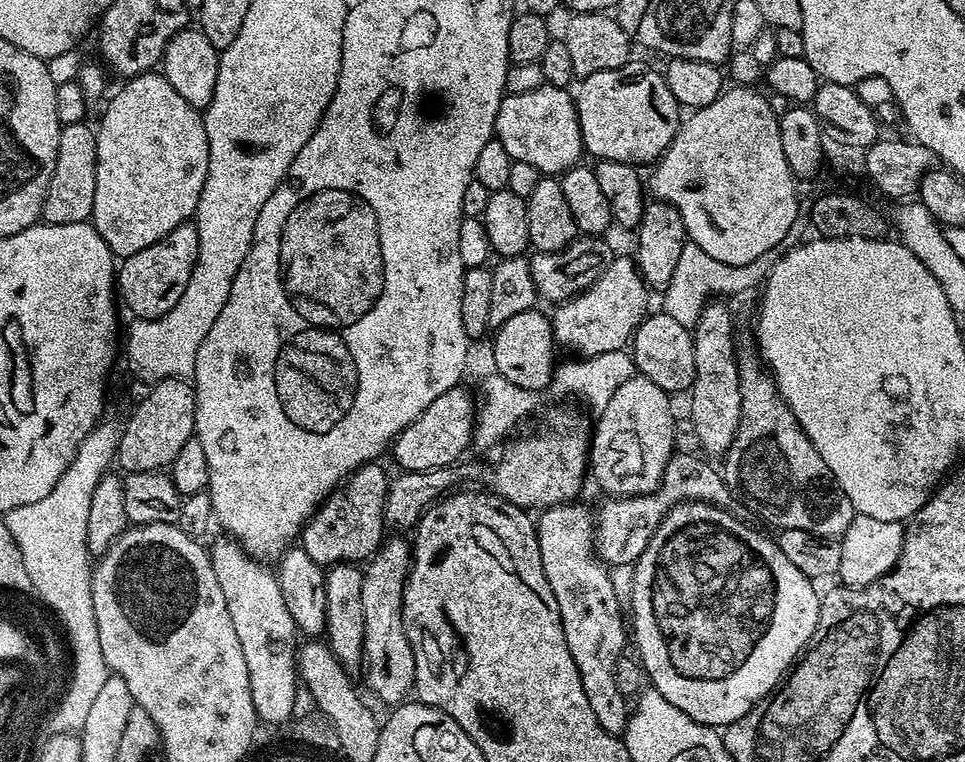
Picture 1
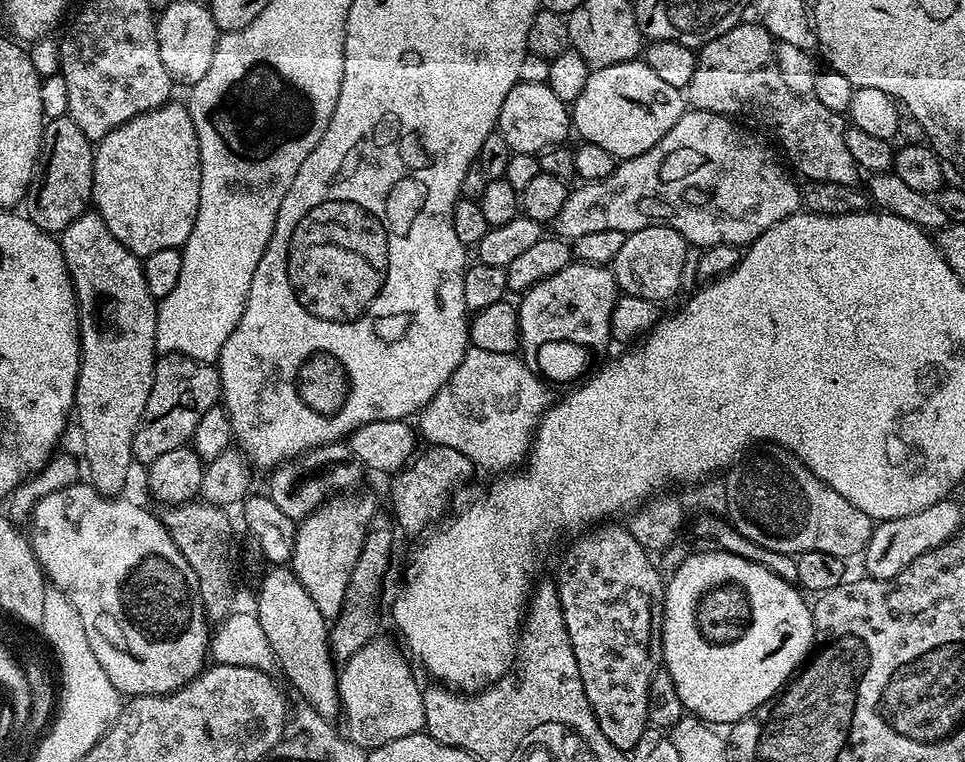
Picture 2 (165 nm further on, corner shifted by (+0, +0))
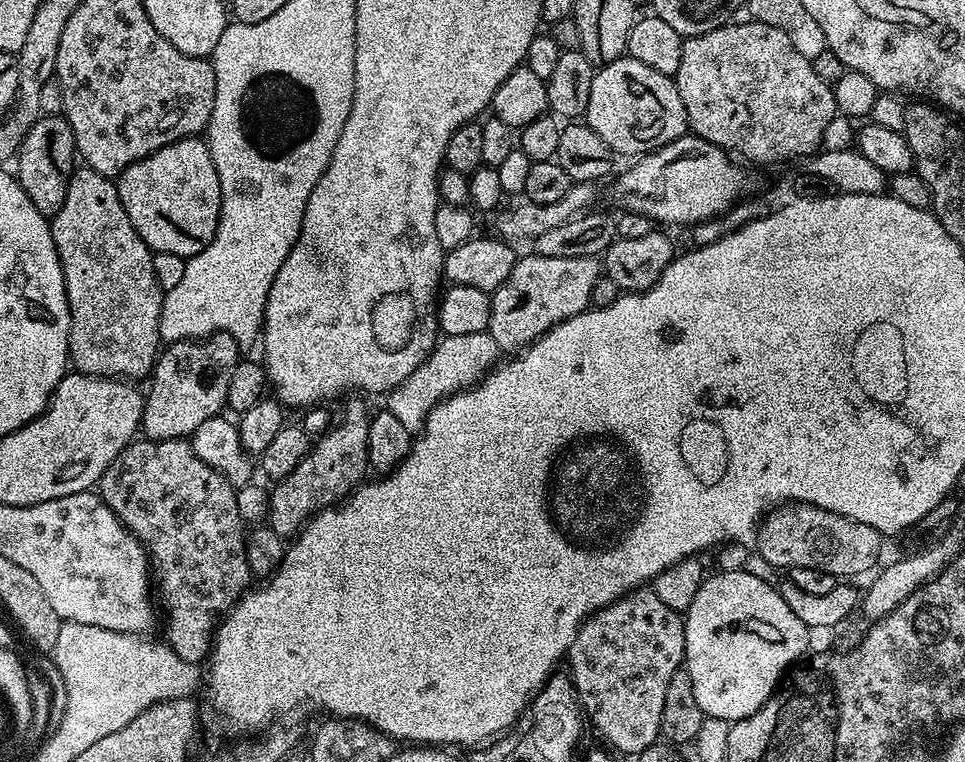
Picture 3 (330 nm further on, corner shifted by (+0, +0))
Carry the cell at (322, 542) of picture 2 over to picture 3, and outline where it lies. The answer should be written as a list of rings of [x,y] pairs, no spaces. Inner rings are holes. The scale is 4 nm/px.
[[[348,398],[343,401],[344,409],[340,412],[340,424],[333,423],[323,436],[319,437],[309,447],[308,452],[286,474],[286,478],[275,481],[268,493],[268,519],[267,527],[272,528],[285,538],[292,538],[299,533],[300,529],[308,523],[310,517],[321,507],[322,502],[339,502],[349,495],[353,490],[365,483],[369,475],[370,465],[368,463],[368,422],[370,419],[370,408],[363,404],[363,399]]]

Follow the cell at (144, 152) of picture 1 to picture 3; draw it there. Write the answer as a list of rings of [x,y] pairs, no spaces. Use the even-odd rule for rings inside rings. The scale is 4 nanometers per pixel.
[[[188,136],[184,140],[175,140],[172,144],[162,146],[162,150],[133,162],[125,172],[120,173],[115,185],[118,198],[122,198],[122,206],[134,230],[138,230],[142,242],[146,242],[146,246],[153,253],[165,252],[187,258],[198,254],[206,246],[210,246],[210,242],[214,242],[218,230],[222,190],[214,158],[203,139]]]

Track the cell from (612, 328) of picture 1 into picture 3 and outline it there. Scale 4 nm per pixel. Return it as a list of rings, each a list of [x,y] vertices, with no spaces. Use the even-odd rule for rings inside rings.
[[[535,254],[521,255],[516,261],[514,270],[510,270],[510,278],[502,282],[495,292],[491,293],[492,309],[490,310],[490,326],[488,331],[498,342],[501,353],[515,354],[524,351],[538,337],[550,331],[556,324],[576,316],[579,312],[587,312],[592,302],[594,282],[602,275],[602,264],[595,256],[582,258],[546,258]]]

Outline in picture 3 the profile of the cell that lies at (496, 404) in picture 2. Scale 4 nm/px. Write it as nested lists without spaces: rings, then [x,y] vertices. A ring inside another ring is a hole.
[[[487,331],[437,339],[435,348],[424,359],[422,366],[418,366],[418,370],[414,370],[414,374],[410,374],[406,382],[402,382],[387,393],[386,410],[394,414],[394,418],[398,418],[398,422],[402,422],[402,426],[406,426],[410,434],[419,433],[424,426],[425,418],[432,412],[435,404],[454,395],[455,392],[476,387],[501,356],[498,342],[494,342],[494,338]]]

